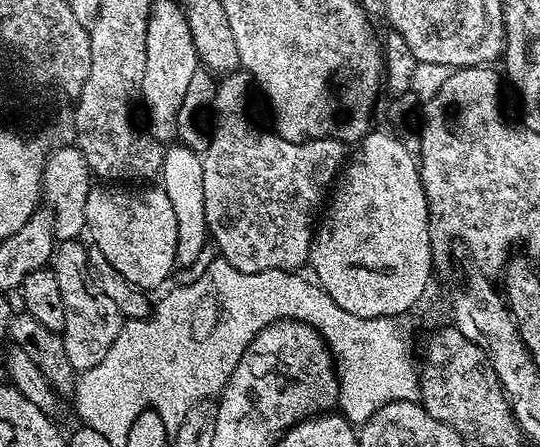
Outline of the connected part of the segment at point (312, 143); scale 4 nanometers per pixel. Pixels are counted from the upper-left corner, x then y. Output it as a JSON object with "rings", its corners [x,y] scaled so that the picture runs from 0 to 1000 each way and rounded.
{"rings":[[[426,170],[413,172],[402,190],[402,204],[393,230],[393,248],[400,255],[400,273],[396,291],[389,309],[389,318],[378,340],[374,340],[376,398],[378,398],[378,452],[380,452],[380,488],[385,506],[387,530],[396,537],[406,555],[404,564],[419,586],[430,591],[441,606],[454,613],[472,613],[481,606],[496,604],[535,604],[539,609],[557,602],[572,584],[574,546],[580,532],[580,517],[591,485],[593,472],[598,468],[602,447],[635,374],[641,358],[637,336],[639,320],[620,313],[619,309],[585,309],[567,311],[559,318],[535,315],[515,302],[513,293],[485,291],[481,284],[467,277],[459,268],[459,260],[452,253],[452,224],[437,208],[433,192],[435,177]]]}

